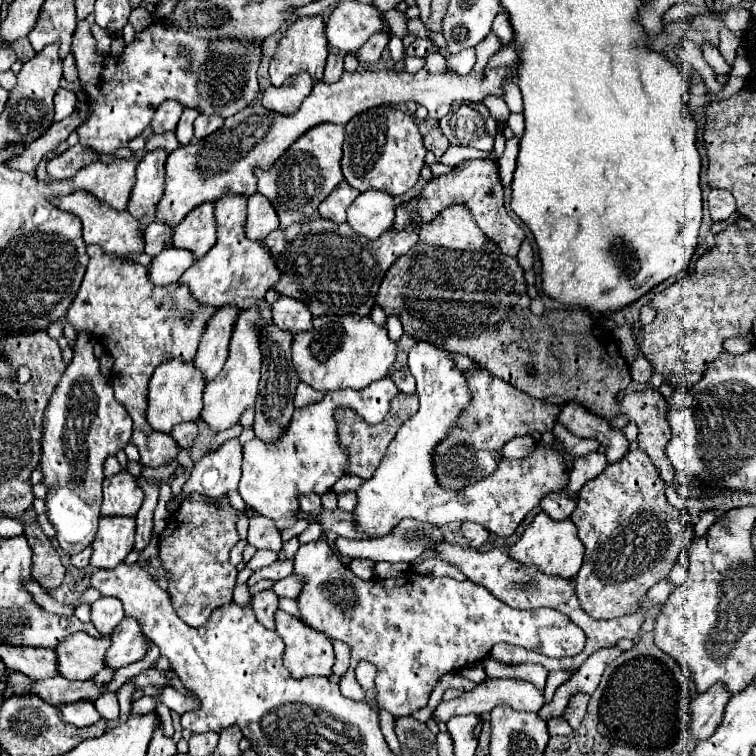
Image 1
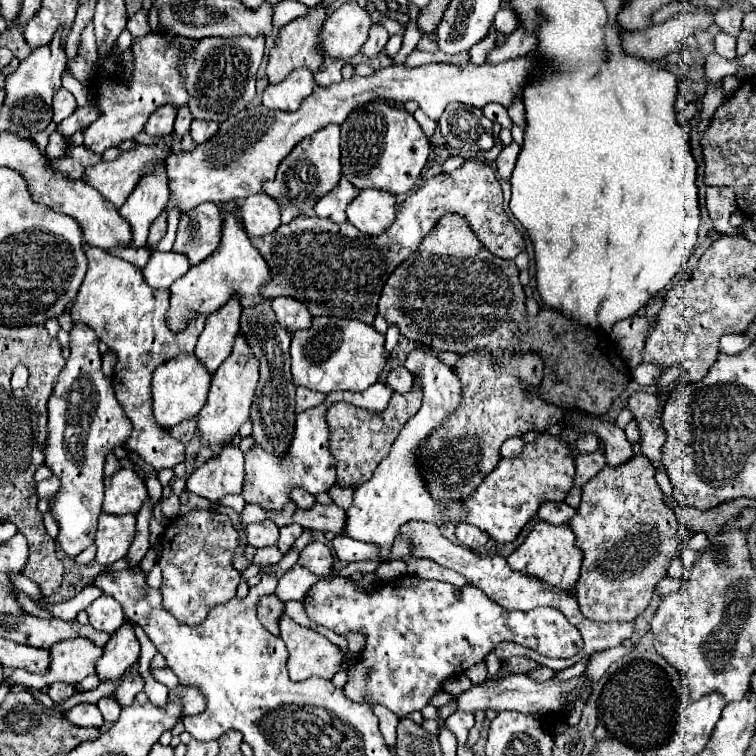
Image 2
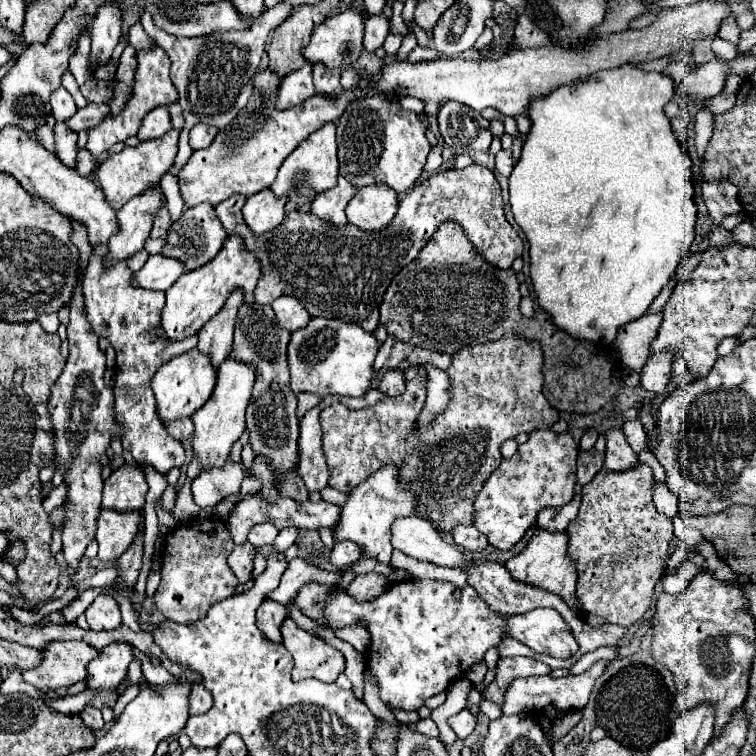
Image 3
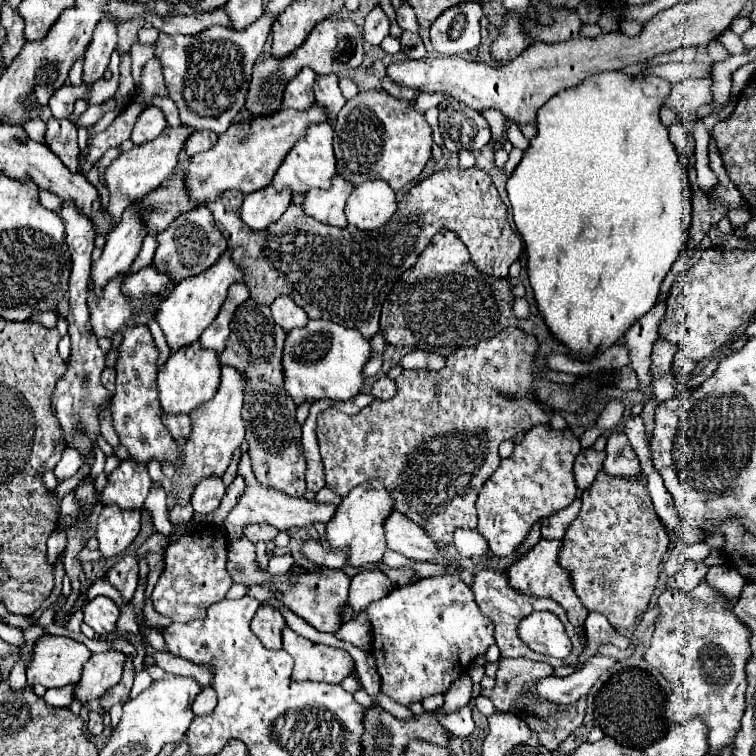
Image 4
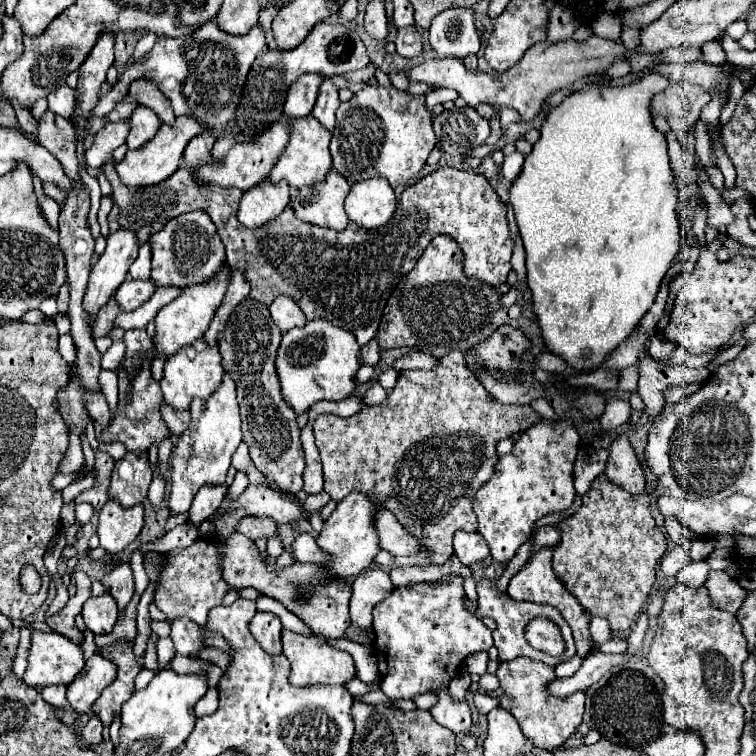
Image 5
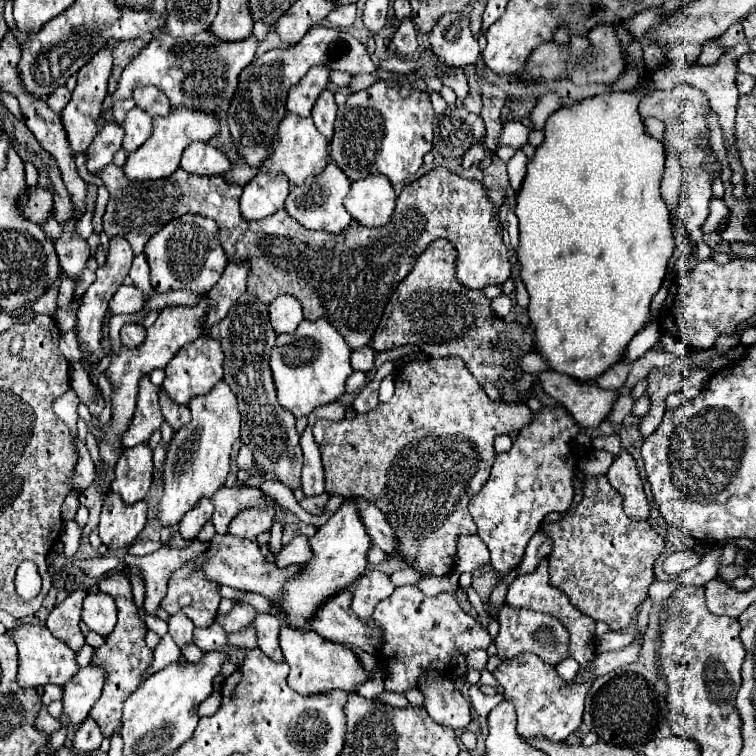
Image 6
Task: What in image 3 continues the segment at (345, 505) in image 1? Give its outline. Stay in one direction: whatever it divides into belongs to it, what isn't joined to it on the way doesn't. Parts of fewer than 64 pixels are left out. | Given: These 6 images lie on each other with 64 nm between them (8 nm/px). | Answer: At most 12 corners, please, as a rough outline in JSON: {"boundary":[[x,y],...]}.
{"boundary":[[332,488],[322,490],[322,499],[339,507],[347,502],[348,494]]}

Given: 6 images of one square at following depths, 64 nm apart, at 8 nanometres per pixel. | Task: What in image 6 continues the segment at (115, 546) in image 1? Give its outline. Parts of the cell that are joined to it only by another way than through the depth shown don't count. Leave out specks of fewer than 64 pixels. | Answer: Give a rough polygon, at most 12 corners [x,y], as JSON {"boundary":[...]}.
{"boundary":[[106,496],[98,534],[108,550],[134,544],[146,524],[146,502],[126,506]]}

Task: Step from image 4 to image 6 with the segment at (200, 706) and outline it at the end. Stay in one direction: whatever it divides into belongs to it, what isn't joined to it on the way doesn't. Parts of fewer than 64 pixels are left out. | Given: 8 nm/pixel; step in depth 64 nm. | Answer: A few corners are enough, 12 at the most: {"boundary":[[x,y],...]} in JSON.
{"boundary":[[220,692],[198,706],[198,716],[212,716],[220,706]]}

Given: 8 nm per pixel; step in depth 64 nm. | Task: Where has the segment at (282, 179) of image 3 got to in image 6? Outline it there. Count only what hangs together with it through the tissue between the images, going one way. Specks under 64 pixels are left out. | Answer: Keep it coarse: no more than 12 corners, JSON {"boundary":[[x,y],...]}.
{"boundary":[[310,116],[278,126],[270,176],[290,184],[328,166],[328,138]]}

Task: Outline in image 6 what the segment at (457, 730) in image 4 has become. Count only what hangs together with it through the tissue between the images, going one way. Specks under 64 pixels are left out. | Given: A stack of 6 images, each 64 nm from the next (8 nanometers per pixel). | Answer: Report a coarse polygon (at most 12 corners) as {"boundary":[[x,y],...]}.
{"boundary":[[428,672],[420,680],[426,712],[452,730],[470,724],[470,704],[450,678]]}

